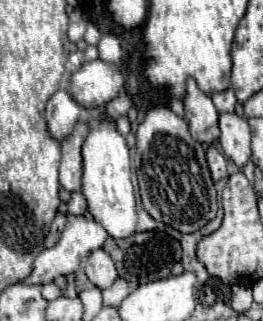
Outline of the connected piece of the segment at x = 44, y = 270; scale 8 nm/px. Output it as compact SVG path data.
M67 217L67 225L61 233L61 239L57 245L53 245L51 249L43 249L39 255L37 255L37 261L35 261L35 269L33 273L23 281L27 285L33 285L33 283L51 283L57 275L69 275L73 271L79 269L81 261L85 257L89 257L91 251L95 249L101 249L105 243L105 229L101 225L97 225L93 219L85 219L85 217Z

